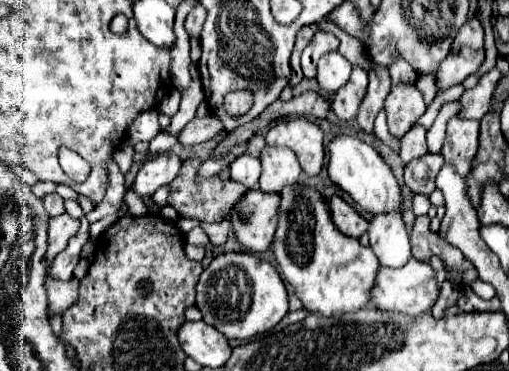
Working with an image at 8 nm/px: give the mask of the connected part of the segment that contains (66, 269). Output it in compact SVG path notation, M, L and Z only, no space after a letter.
M83 217L79 233L75 237L71 237L67 247L55 257L49 273L53 277L57 277L57 279L71 279L73 277L73 269L79 263L79 255L81 255L83 245L87 243L87 239L89 239L89 221Z

